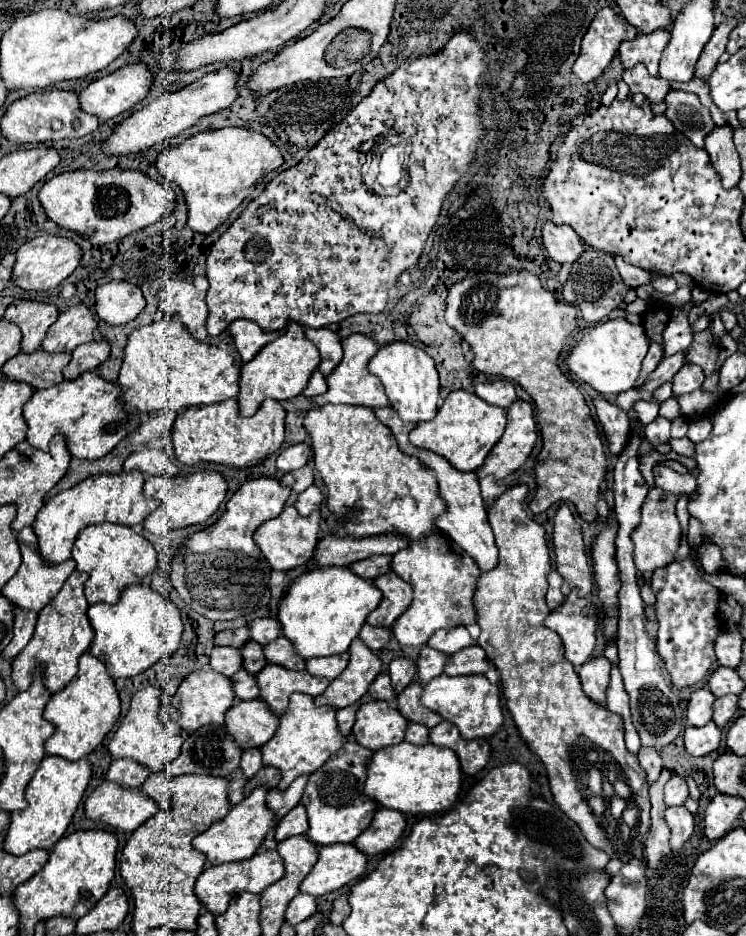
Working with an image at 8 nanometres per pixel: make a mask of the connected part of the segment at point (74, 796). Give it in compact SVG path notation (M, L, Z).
M59 756L43 758L31 782L25 788L27 808L11 814L11 826L3 842L3 850L7 850L13 856L27 854L29 850L35 850L35 848L51 850L51 846L55 846L55 842L67 830L73 818L73 812L77 810L81 796L89 784L89 778L91 778L91 764L87 758L81 758L77 762L69 762Z

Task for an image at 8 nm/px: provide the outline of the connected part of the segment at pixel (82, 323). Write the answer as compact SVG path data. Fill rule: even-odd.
M85 304L73 306L59 314L57 322L49 328L41 348L51 354L73 352L79 344L93 340L95 328L97 328L97 320L93 318L87 306Z

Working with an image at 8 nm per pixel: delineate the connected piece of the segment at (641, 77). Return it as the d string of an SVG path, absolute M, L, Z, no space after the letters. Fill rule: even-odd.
M639 64L631 70L625 70L623 80L631 88L631 94L643 94L653 104L663 102L667 92L671 90L669 80L663 80L661 76L651 76L647 72L647 68L643 68L643 64Z

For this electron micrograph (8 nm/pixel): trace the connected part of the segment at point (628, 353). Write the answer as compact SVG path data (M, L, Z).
M609 318L595 328L591 328L569 352L569 370L587 382L593 390L605 394L621 394L635 386L641 372L641 362L647 354L647 336L641 324L631 324L625 318Z

